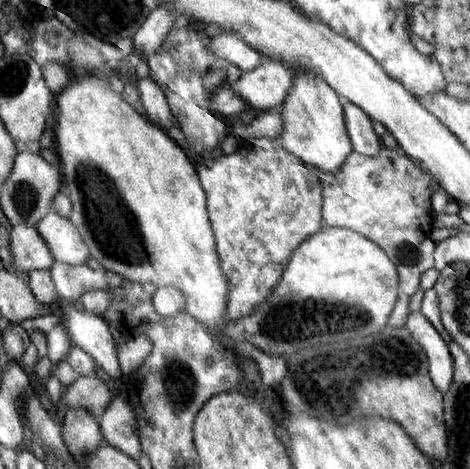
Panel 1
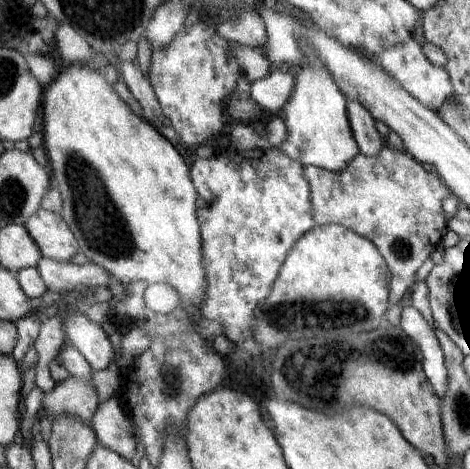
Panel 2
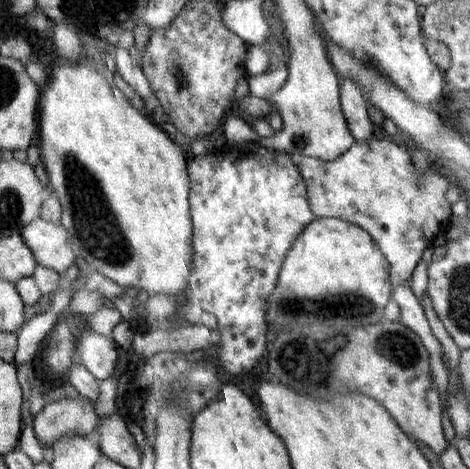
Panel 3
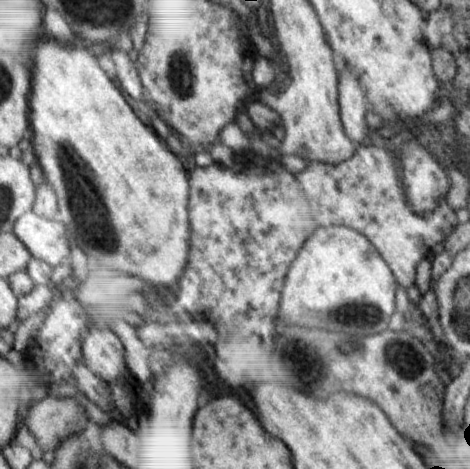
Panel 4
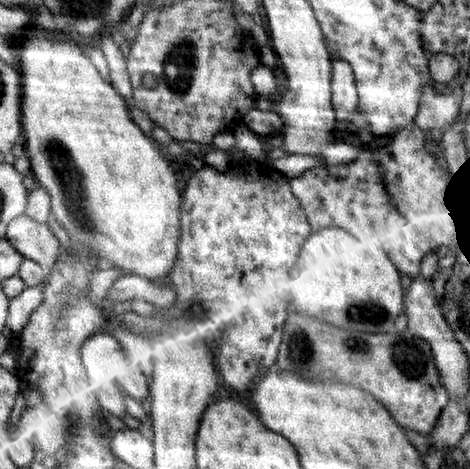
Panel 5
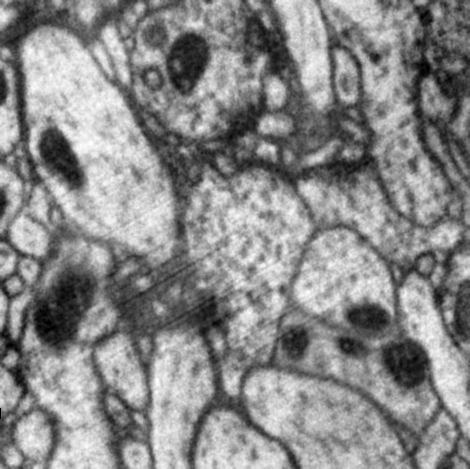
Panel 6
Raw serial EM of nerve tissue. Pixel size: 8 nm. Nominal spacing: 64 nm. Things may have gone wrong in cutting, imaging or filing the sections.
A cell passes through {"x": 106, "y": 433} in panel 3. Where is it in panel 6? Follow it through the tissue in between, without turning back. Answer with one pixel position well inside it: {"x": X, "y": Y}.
{"x": 137, "y": 456}

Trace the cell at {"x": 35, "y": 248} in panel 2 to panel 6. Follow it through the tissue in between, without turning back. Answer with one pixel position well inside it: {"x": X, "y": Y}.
{"x": 0, "y": 263}

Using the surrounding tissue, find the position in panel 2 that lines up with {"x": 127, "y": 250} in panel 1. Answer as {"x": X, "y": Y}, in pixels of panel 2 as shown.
{"x": 119, "y": 246}

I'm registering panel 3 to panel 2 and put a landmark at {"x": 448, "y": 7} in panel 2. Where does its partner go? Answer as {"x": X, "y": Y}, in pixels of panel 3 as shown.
{"x": 446, "y": 0}

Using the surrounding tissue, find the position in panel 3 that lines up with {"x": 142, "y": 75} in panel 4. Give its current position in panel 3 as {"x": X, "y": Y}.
{"x": 140, "y": 68}

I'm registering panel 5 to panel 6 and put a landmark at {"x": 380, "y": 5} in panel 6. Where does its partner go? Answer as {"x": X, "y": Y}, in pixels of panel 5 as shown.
{"x": 375, "y": 7}

